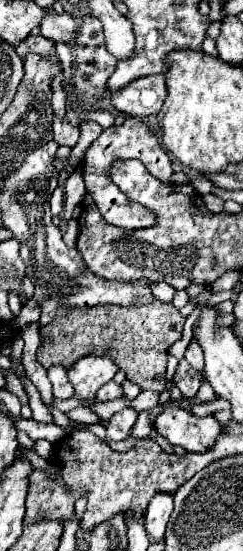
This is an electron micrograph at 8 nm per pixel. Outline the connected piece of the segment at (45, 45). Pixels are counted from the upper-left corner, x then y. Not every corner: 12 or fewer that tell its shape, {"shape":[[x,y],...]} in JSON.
{"shape":[[30,34],[20,42],[16,52],[20,58],[28,54],[58,58],[54,40]]}

